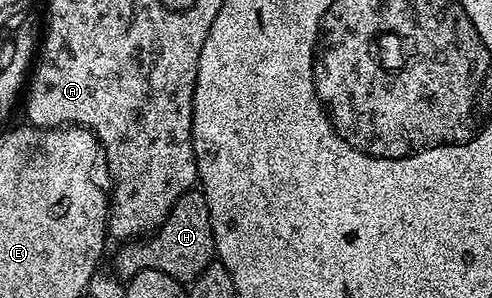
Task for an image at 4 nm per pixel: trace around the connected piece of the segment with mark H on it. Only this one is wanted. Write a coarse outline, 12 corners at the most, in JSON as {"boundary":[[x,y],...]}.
{"boundary":[[203,191],[182,194],[155,232],[121,243],[125,282],[158,270],[196,280],[216,256]]}

